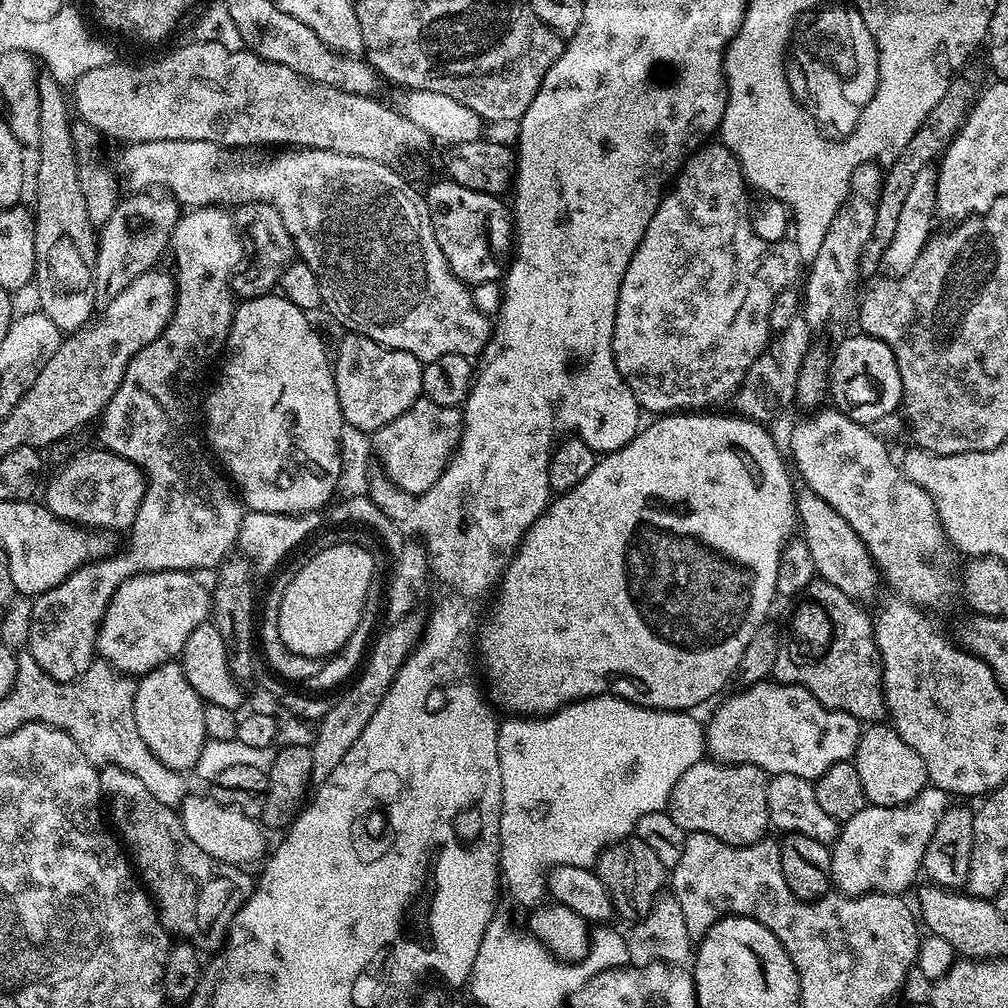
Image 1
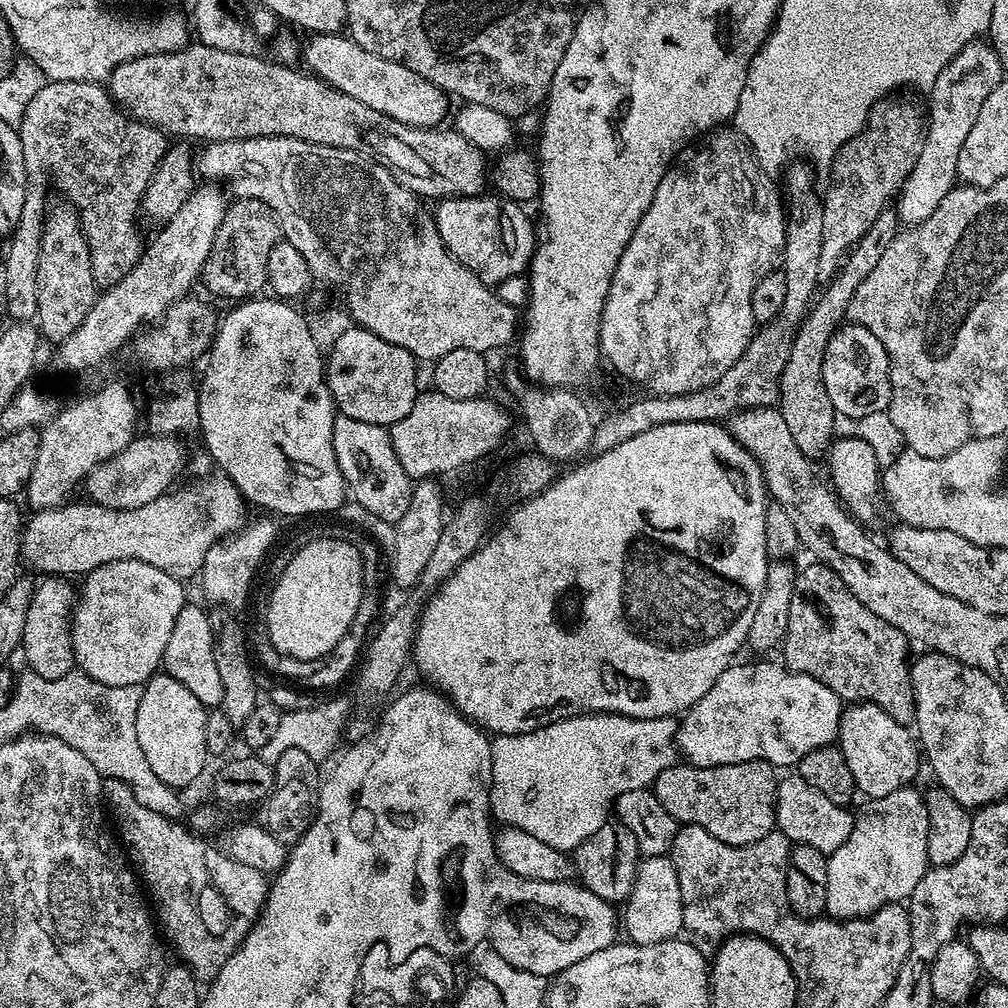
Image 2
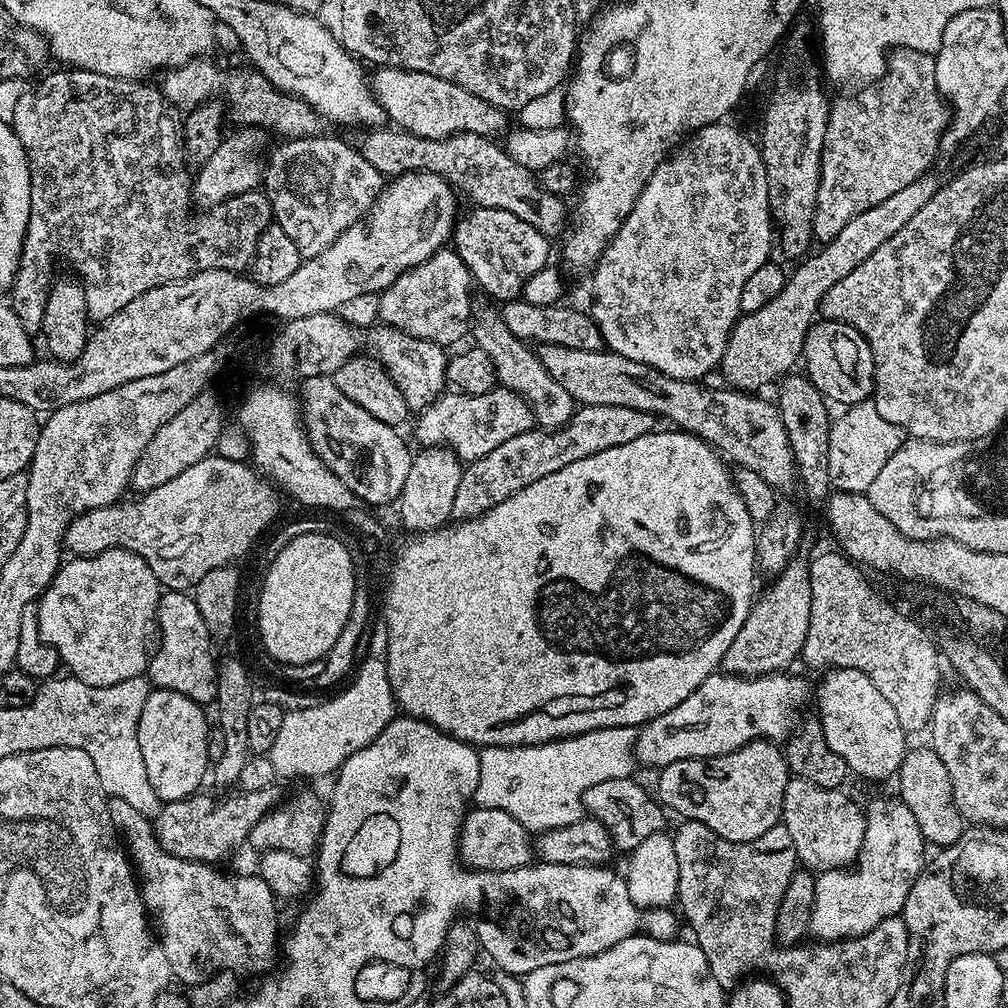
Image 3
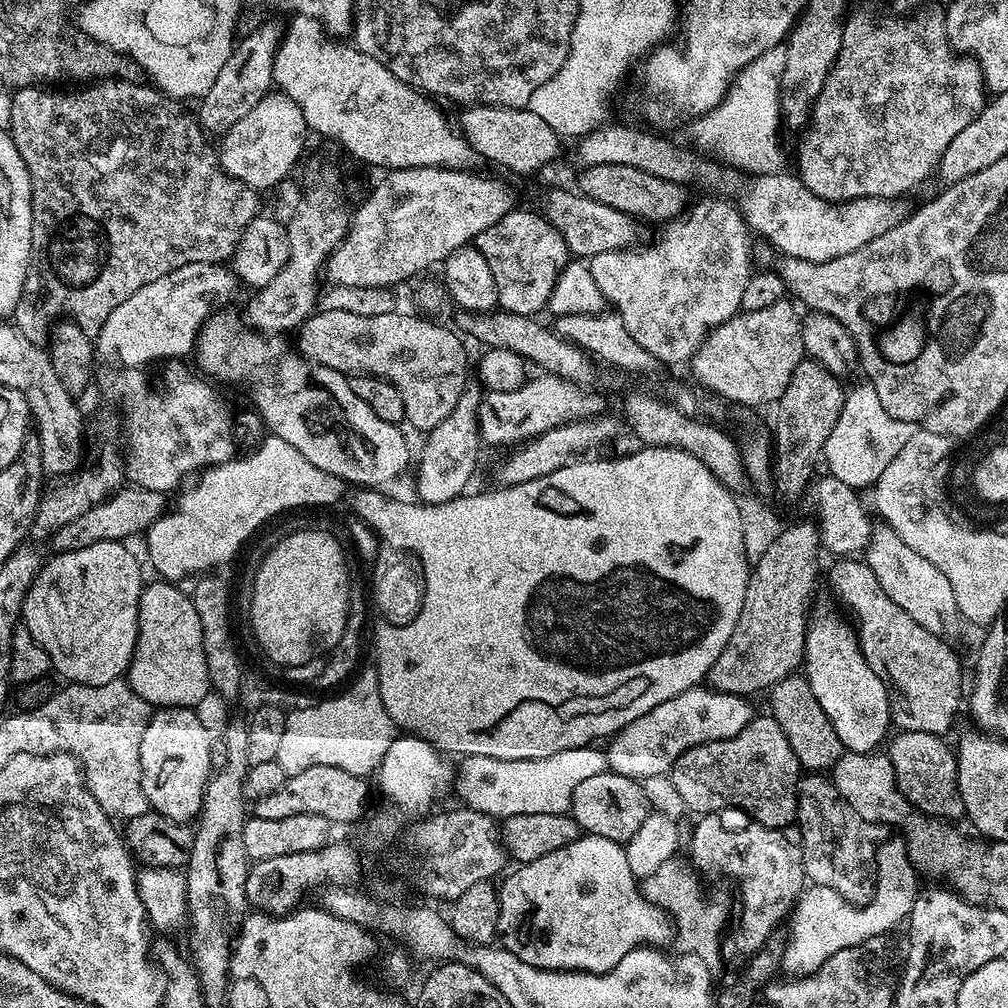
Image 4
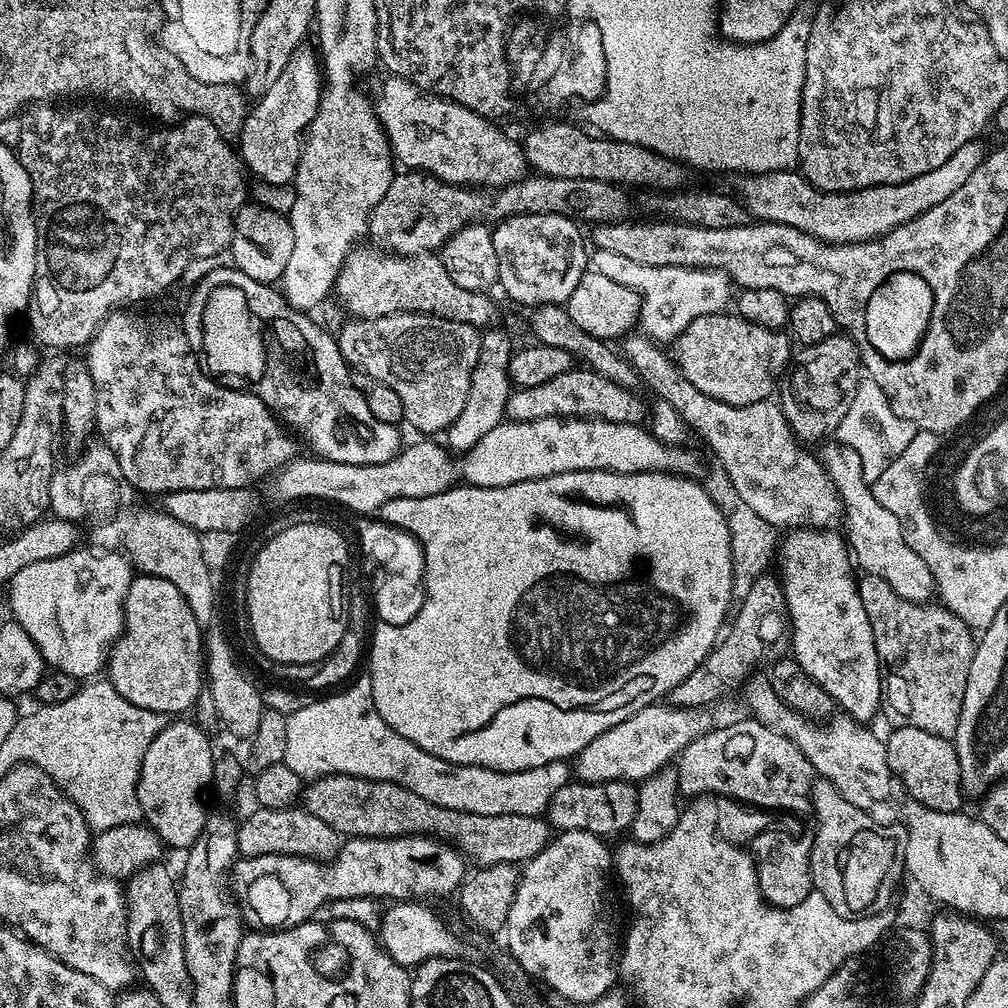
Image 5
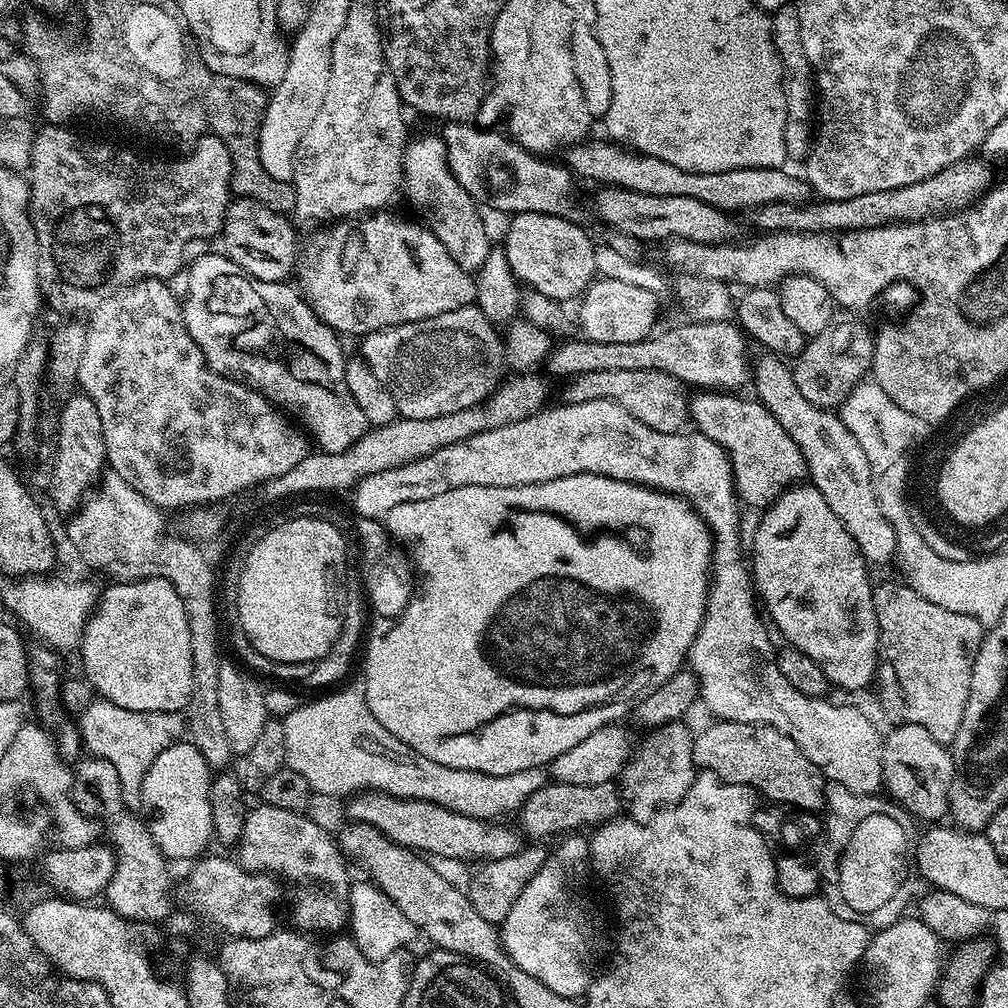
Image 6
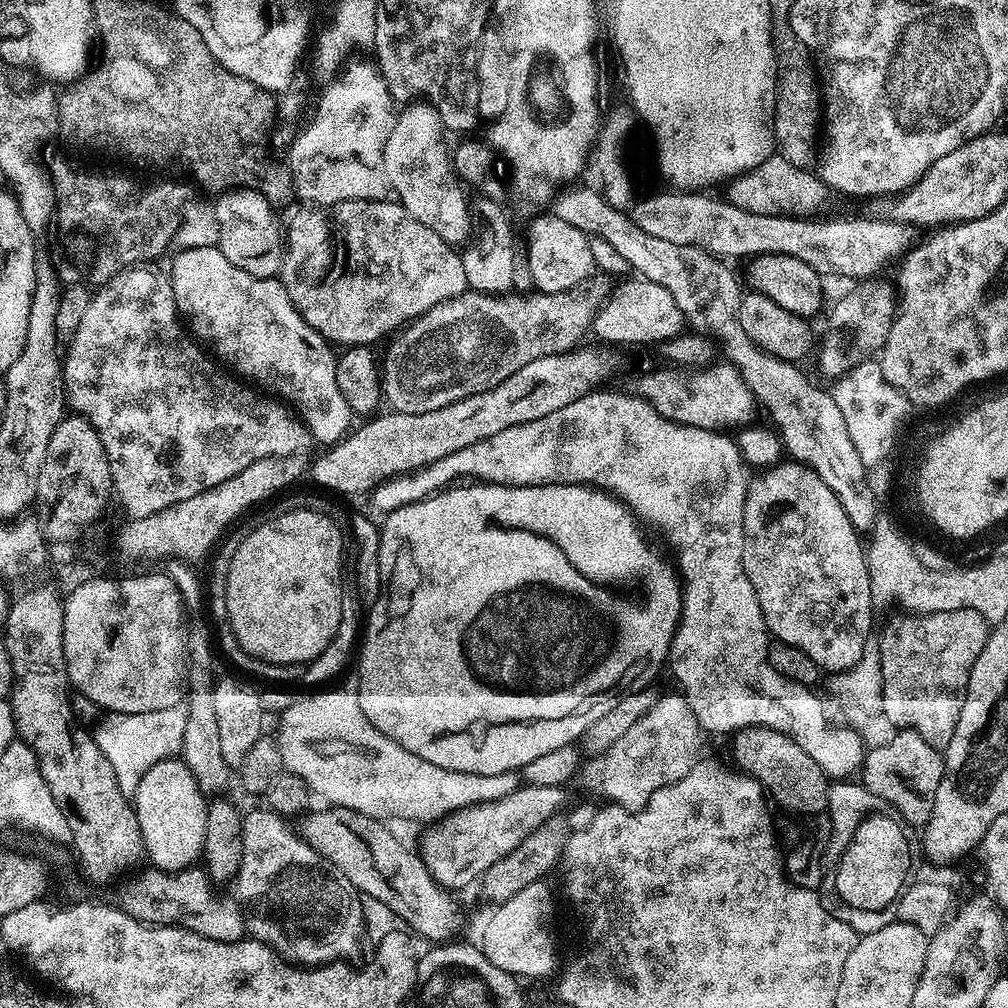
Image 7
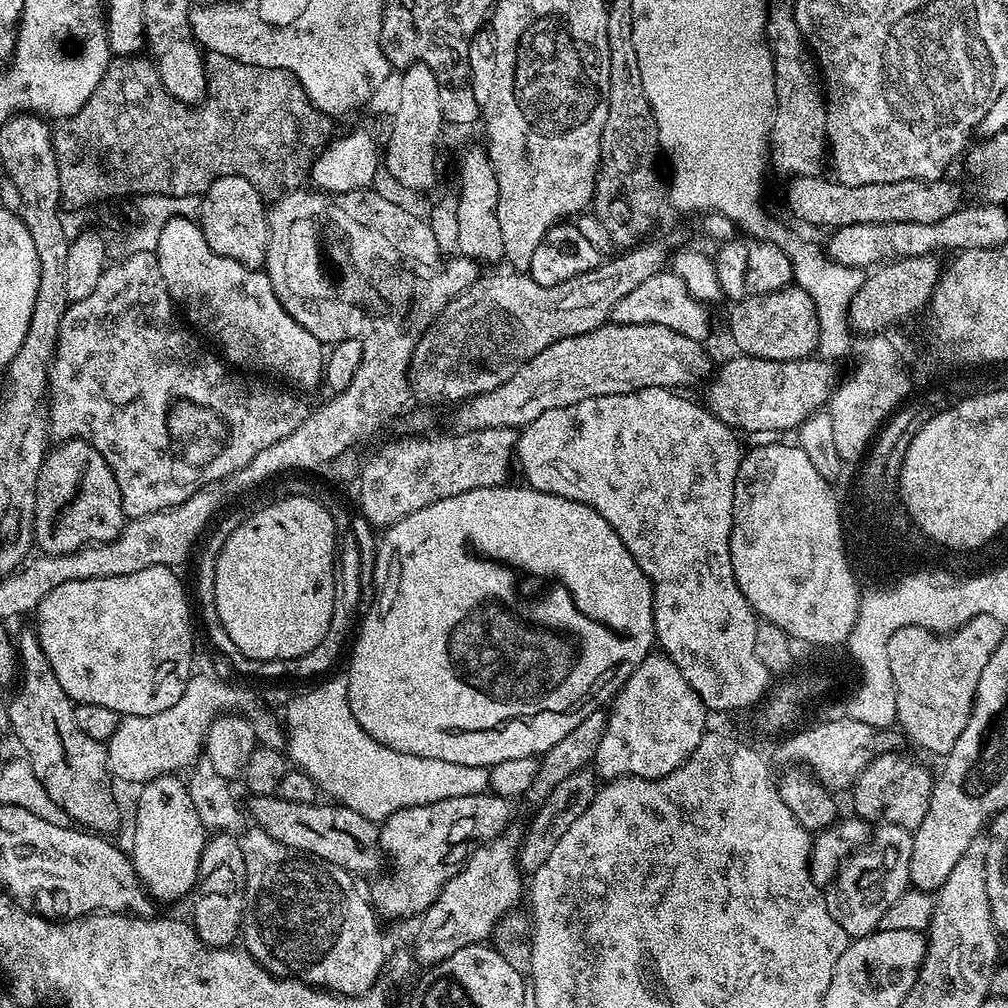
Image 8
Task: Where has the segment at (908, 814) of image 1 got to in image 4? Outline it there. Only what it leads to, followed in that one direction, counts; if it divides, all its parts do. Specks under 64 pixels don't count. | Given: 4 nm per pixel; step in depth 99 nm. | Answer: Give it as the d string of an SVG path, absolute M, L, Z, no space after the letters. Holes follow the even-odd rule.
M888 838L876 849L876 889L867 904L851 904L838 894L838 890L830 890L830 886L812 884L805 887L787 921L788 934L781 969L792 978L809 976L826 962L826 958L859 949L870 938L891 933L895 924L903 925L916 901L916 879L918 873L908 857L908 845L903 839Z

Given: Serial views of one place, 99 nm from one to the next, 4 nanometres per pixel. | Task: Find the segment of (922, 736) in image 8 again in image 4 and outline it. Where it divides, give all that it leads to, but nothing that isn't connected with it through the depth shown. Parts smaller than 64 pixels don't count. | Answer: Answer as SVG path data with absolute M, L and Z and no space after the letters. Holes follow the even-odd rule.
M840 558L835 561L836 565L828 572L828 584L836 591L836 596L852 611L851 619L854 621L856 635L860 638L860 649L866 658L866 662L870 666L870 670L874 670L874 674L878 674L878 678L882 678L882 682L888 688L888 695L892 705L891 723L897 729L905 732L929 732L935 736L943 737L944 731L951 726L959 714L960 708L962 712L962 696L960 700L960 660L956 657L956 652L951 648L947 639L935 636L930 630L926 630L922 626L918 626L918 622L914 622L914 618L910 618L910 614L906 614L906 610L902 610L902 606L897 606L892 599L886 594L886 590L882 590L882 586L878 586L878 578L874 578L874 574L870 570L867 562L860 558Z

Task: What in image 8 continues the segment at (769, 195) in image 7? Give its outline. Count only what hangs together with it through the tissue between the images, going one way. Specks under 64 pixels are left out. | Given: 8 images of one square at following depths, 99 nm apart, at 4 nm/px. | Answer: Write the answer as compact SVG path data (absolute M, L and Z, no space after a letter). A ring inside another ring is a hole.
M794 176L788 183L788 208L797 221L810 223L813 229L835 230L859 224L894 222L942 222L965 203L960 188L949 178L874 182L870 186L846 186L835 178Z

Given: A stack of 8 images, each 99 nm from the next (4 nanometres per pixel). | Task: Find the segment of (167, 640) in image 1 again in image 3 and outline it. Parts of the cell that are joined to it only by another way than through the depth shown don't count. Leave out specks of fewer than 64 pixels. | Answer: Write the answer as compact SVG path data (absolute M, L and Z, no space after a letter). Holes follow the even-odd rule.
M111 548L97 556L77 556L68 558L60 565L60 569L54 574L52 581L48 583L48 589L42 595L38 603L35 605L34 611L36 621L38 622L38 630L44 643L50 645L53 650L59 654L60 663L66 669L69 668L71 675L77 680L86 682L86 686L114 686L118 682L126 682L126 678L134 678L135 676L144 676L148 671L148 661L150 659L150 647L148 648L148 627L153 627L154 621L157 619L160 610L160 598L162 589L158 578L154 578L154 570L150 570L150 566L146 566L146 562L142 558L138 558L138 554L134 554L125 548Z

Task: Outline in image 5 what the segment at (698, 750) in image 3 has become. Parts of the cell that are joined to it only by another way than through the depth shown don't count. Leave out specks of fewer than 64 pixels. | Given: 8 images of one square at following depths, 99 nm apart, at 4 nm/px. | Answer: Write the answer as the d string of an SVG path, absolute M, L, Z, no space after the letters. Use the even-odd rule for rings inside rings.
M664 702L647 704L635 716L598 734L594 742L578 753L574 758L575 779L586 784L601 784L611 780L647 780L654 773L667 769L684 748L694 742L694 738L712 731L714 721L710 713L708 708L674 708Z

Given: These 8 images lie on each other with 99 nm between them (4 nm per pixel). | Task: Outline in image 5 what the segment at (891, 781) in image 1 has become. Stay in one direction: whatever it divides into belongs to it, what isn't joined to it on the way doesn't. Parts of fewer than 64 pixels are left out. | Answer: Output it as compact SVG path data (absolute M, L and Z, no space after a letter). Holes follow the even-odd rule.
M813 526L793 527L787 533L788 537L781 539L778 544L778 560L780 556L780 572L778 571L778 579L782 587L784 587L784 606L786 609L786 617L792 623L792 652L791 655L802 666L802 670L810 678L814 678L822 690L826 690L826 694L830 694L833 701L837 705L840 704L845 713L851 716L857 722L868 722L868 719L879 710L880 704L882 708L882 673L880 670L880 659L876 653L874 646L874 630L870 626L870 618L866 618L866 606L862 606L862 598L860 597L860 586L858 583L857 573L852 573L854 569L854 557L846 543L845 537L836 533L832 528L815 528Z

